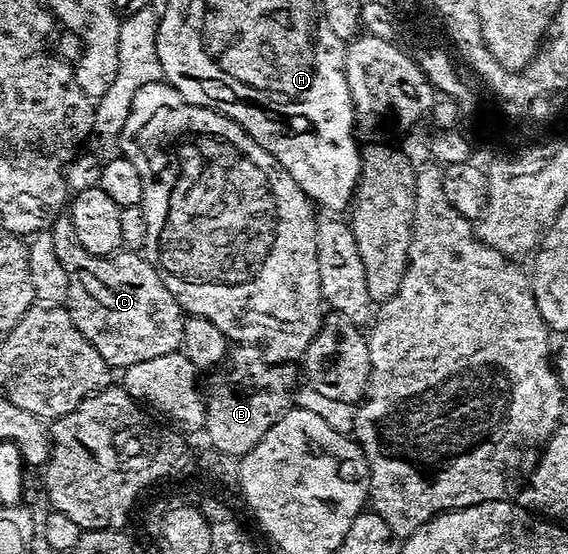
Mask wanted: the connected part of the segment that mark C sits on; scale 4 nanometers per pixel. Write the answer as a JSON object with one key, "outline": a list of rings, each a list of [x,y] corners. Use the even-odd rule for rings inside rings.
{"outline":[[[59,215],[52,225],[52,235],[56,246],[56,256],[68,274],[68,294],[66,304],[72,322],[96,350],[100,350],[100,358],[110,364],[111,369],[125,370],[128,366],[136,366],[136,362],[144,362],[147,358],[160,358],[160,354],[172,354],[182,346],[184,322],[186,316],[176,298],[164,286],[160,274],[146,261],[145,255],[127,250],[119,250],[113,256],[93,256],[78,245],[74,236],[74,227],[69,215]]]}

